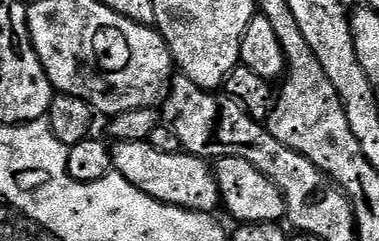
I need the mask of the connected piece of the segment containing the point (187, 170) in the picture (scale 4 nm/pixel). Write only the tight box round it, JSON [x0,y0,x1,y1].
[110,141,221,213]

